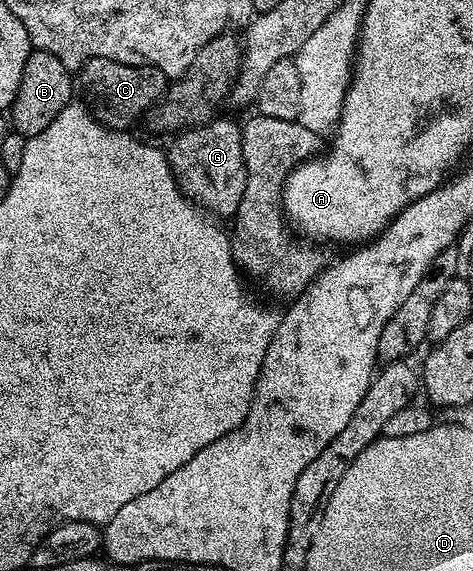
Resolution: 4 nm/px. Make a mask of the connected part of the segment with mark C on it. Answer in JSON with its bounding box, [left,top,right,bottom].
[79,58,166,132]

